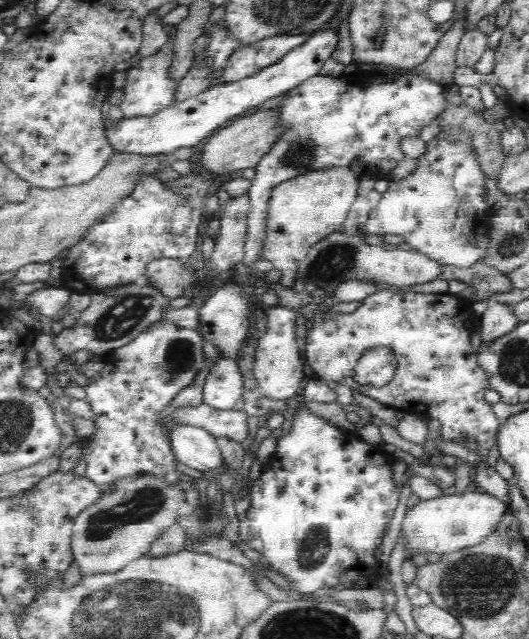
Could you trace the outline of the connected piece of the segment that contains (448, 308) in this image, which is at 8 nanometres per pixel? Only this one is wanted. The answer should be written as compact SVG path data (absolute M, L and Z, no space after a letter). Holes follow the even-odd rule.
M377 290L372 295L367 295L366 299L363 299L361 305L355 309L355 311L351 311L351 313L334 313L327 312L326 314L322 314L319 310L314 311L314 325L310 331L307 333L307 356L309 370L311 375L318 376L323 380L328 380L330 385L334 385L334 382L341 383L350 388L353 394L361 394L377 401L380 401L382 404L386 406L391 406L392 408L396 408L401 412L405 412L406 415L418 415L418 414L428 414L431 418L437 419L437 421L441 422L441 430L442 437L445 440L452 440L464 447L471 452L477 453L479 455L479 461L476 464L470 463L469 465L474 465L472 468L472 485L479 486L481 489L485 491L491 492L493 495L498 495L503 499L508 498L508 485L504 476L498 472L495 468L489 466L489 461L487 461L487 457L489 457L489 449L493 447L496 443L496 439L498 438L498 433L501 427L503 427L503 421L501 419L497 419L495 413L493 413L493 409L491 408L491 404L485 400L485 391L489 389L489 382L487 379L487 374L479 367L478 357L473 354L472 345L470 341L471 331L478 324L478 316L475 314L475 310L473 310L473 303L464 299L464 297L460 295L452 295L449 293L409 293L403 294L399 292L391 292L389 290ZM377 345L389 345L393 350L395 350L395 356L398 358L398 369L393 373L393 377L389 379L389 385L383 386L364 386L362 383L359 383L354 377L354 369L357 367L359 358L362 357L362 353L365 352L368 348L373 348Z

